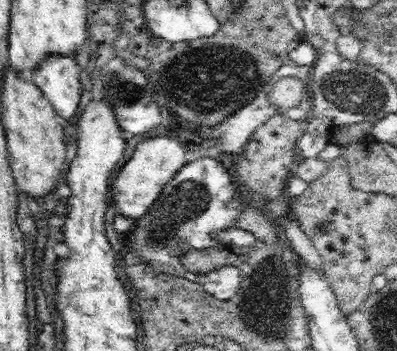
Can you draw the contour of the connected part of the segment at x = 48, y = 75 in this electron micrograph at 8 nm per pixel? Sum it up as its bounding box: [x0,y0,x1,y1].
[32,55,82,123]

